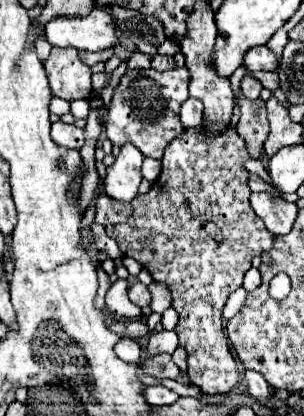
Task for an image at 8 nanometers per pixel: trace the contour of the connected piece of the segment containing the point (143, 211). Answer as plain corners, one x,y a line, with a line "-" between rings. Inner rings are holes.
232,125
216,135
210,133
208,127
190,127
166,147
162,173
146,195
138,195
132,201
132,217
122,225
106,227
106,233
116,239
122,255
136,259
150,271
156,283
166,283
172,295
172,307
180,317
174,331
178,333
180,347
188,351
190,383
198,385
204,393
228,393
238,383
238,365
230,353
222,327
222,307
228,295
242,285
242,277
250,269
252,257
260,257
264,251
272,249
274,243
274,235
260,223
260,217
252,211
248,201
250,173
244,167
248,159
252,157
246,143

